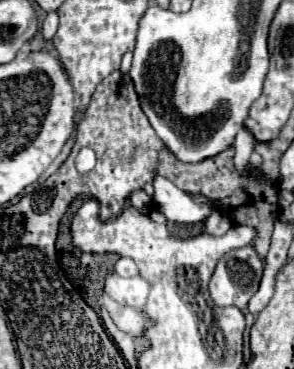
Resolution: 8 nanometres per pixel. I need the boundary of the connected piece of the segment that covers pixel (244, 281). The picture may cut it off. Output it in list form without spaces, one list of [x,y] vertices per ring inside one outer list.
[[[247,245],[233,249],[219,259],[209,279],[211,299],[221,307],[235,305],[239,309],[245,309],[249,299],[259,289],[261,275],[263,261],[257,255],[255,247]]]

